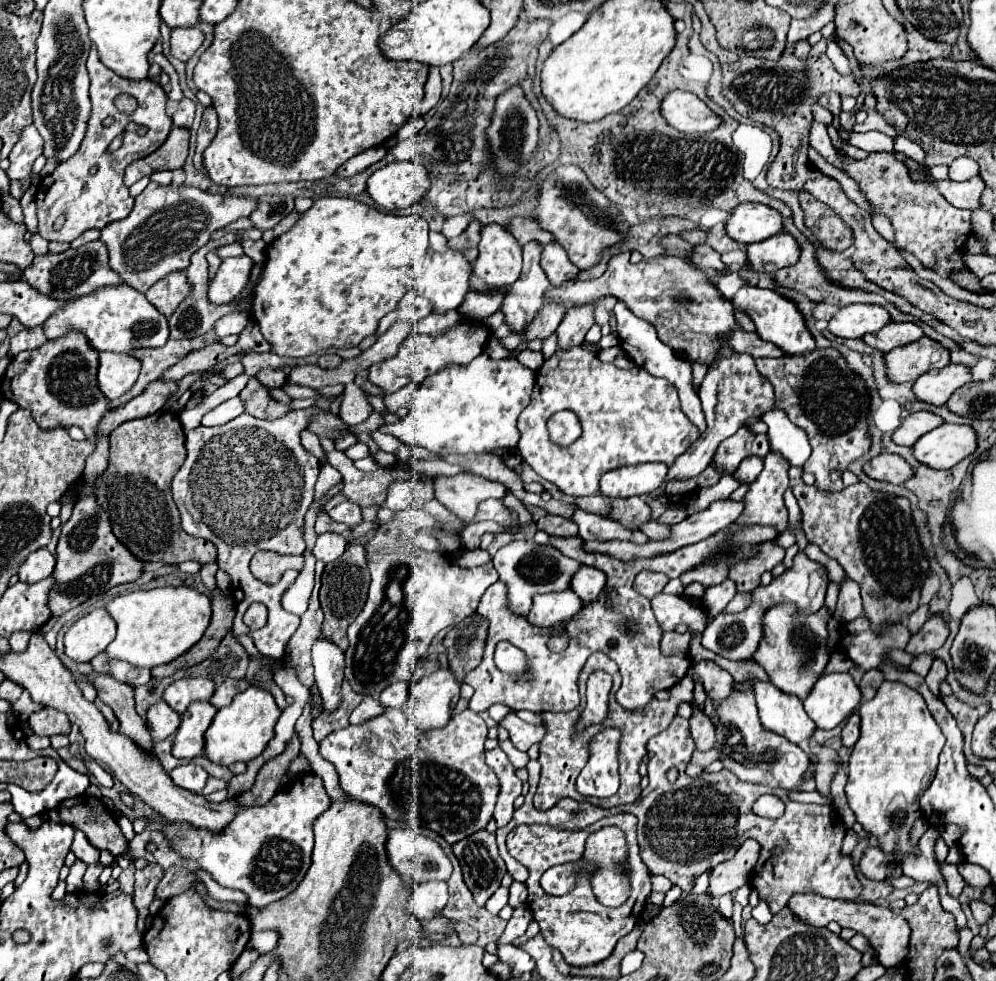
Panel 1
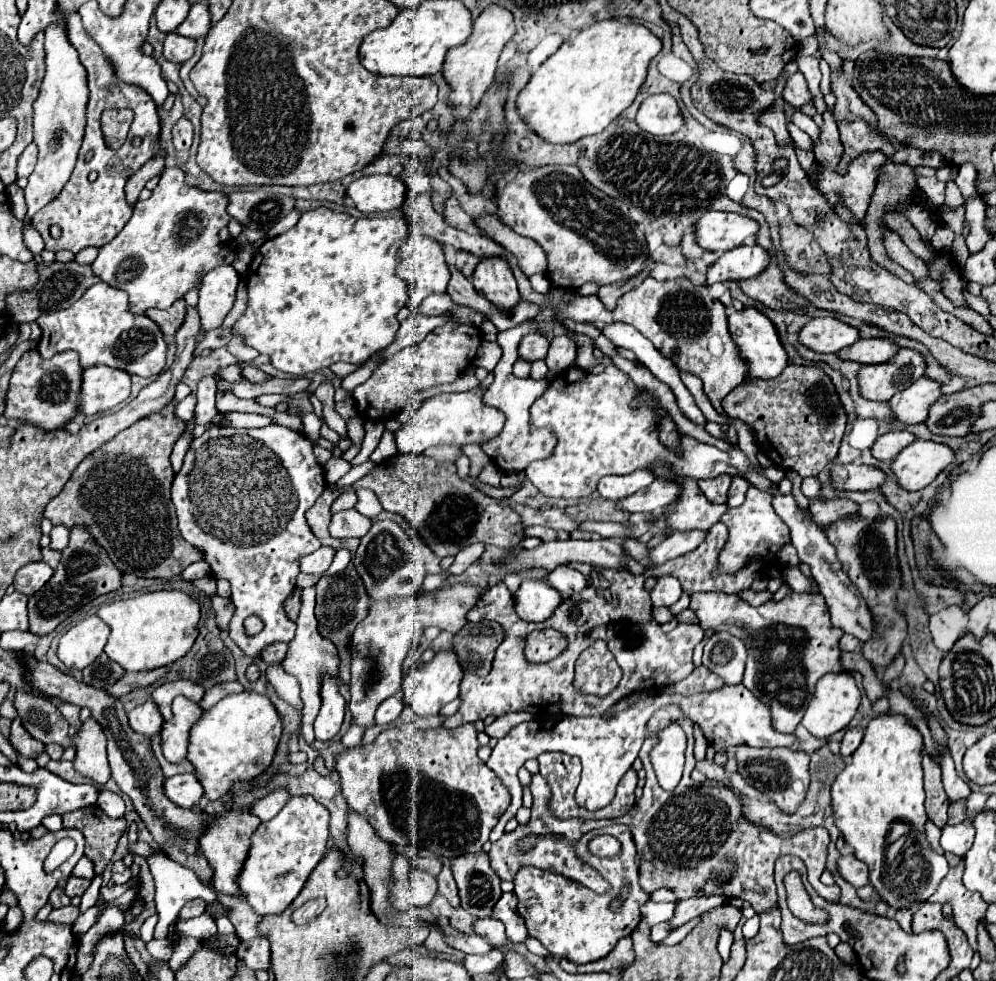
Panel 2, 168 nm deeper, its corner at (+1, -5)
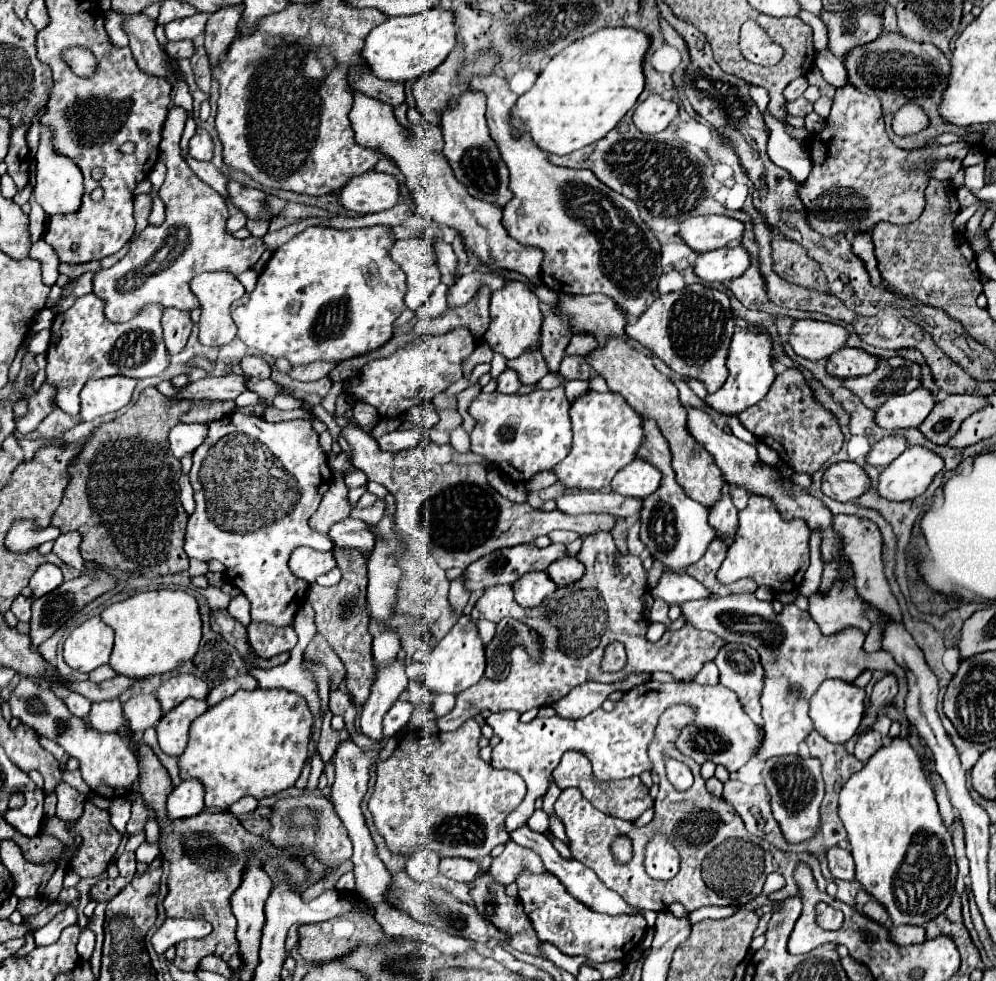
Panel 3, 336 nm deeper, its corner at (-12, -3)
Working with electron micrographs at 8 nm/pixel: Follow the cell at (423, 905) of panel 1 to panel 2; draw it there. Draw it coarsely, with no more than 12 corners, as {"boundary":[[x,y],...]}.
{"boundary":[[419,867],[409,871],[413,905],[431,903],[435,879]]}

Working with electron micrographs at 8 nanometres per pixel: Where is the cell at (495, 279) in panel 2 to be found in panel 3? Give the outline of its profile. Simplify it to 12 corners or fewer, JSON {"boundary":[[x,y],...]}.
{"boundary":[[510,279],[490,297],[484,341],[506,359],[540,345],[540,301]]}

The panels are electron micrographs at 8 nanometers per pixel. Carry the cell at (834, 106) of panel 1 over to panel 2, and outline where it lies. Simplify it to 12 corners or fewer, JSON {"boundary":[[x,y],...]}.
{"boundary":[[791,75],[785,81],[783,101],[801,107],[811,101],[805,77]]}

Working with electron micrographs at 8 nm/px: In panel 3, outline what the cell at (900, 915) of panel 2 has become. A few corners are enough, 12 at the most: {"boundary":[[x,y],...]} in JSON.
{"boundary":[[922,925],[892,927],[896,943],[920,943],[926,939]]}

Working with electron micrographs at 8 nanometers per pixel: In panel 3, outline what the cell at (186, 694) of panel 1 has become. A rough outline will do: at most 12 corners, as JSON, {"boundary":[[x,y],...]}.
{"boundary":[[176,675],[164,681],[156,697],[170,713],[186,697],[206,699],[200,677]]}

